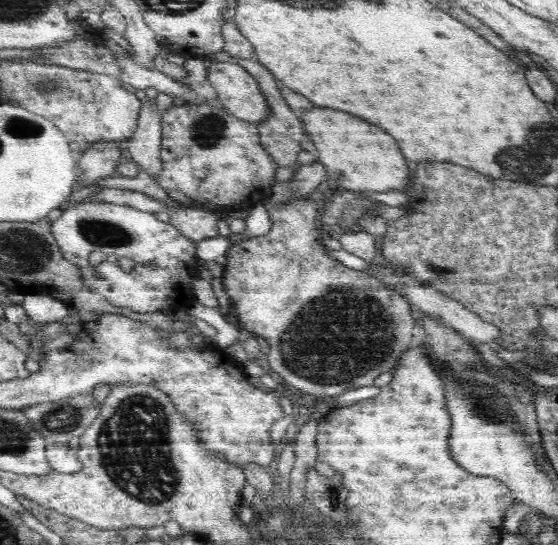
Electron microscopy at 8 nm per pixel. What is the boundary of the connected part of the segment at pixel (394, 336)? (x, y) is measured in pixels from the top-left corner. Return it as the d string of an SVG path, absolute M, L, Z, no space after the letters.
M296 200L292 203L282 203L270 205L268 215L272 220L271 229L265 235L254 237L247 240L242 240L234 244L225 253L227 256L226 263L223 265L223 278L222 285L230 296L230 308L236 311L239 324L244 326L245 331L253 334L260 335L266 339L270 345L270 353L266 359L270 363L271 373L288 385L296 387L296 389L308 392L316 397L328 399L339 396L344 391L356 389L356 387L366 387L366 385L373 385L374 379L380 377L386 371L394 371L396 366L400 364L401 358L405 355L409 343L412 341L412 329L415 326L415 318L413 308L409 305L404 297L396 294L393 290L388 290L383 282L378 278L374 278L372 274L367 271L357 271L344 266L338 260L330 259L318 245L316 239L321 237L319 230L319 215L318 215L318 202L314 200Z

